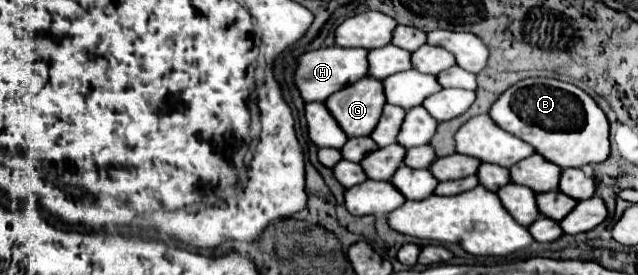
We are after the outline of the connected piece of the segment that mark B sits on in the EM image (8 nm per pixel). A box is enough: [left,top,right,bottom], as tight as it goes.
[489,77,609,169]

